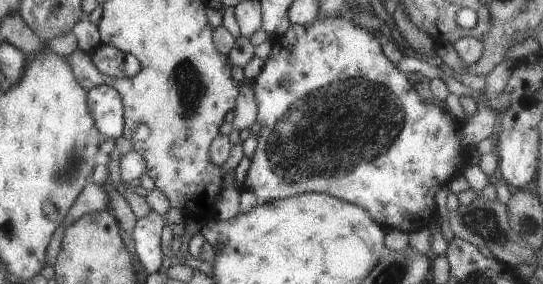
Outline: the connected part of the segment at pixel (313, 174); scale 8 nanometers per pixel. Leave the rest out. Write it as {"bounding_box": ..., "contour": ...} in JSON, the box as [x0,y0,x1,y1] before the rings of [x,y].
{"bounding_box":[242,16,473,235],"contour":[[[339,16],[314,20],[305,25],[292,24],[287,33],[274,38],[270,58],[265,62],[256,80],[252,81],[257,102],[257,122],[261,129],[256,135],[258,147],[251,157],[250,169],[242,185],[243,191],[256,195],[259,203],[307,192],[321,192],[366,209],[371,214],[372,220],[379,226],[386,227],[388,231],[397,229],[406,234],[413,232],[419,235],[430,227],[434,215],[438,214],[434,200],[436,185],[449,185],[450,181],[458,176],[460,168],[464,170],[469,165],[468,158],[473,147],[462,148],[459,132],[462,124],[440,107],[422,100],[415,87],[407,81],[406,75],[398,71],[394,63],[384,56],[381,49],[384,38],[385,33],[368,32]]]}

